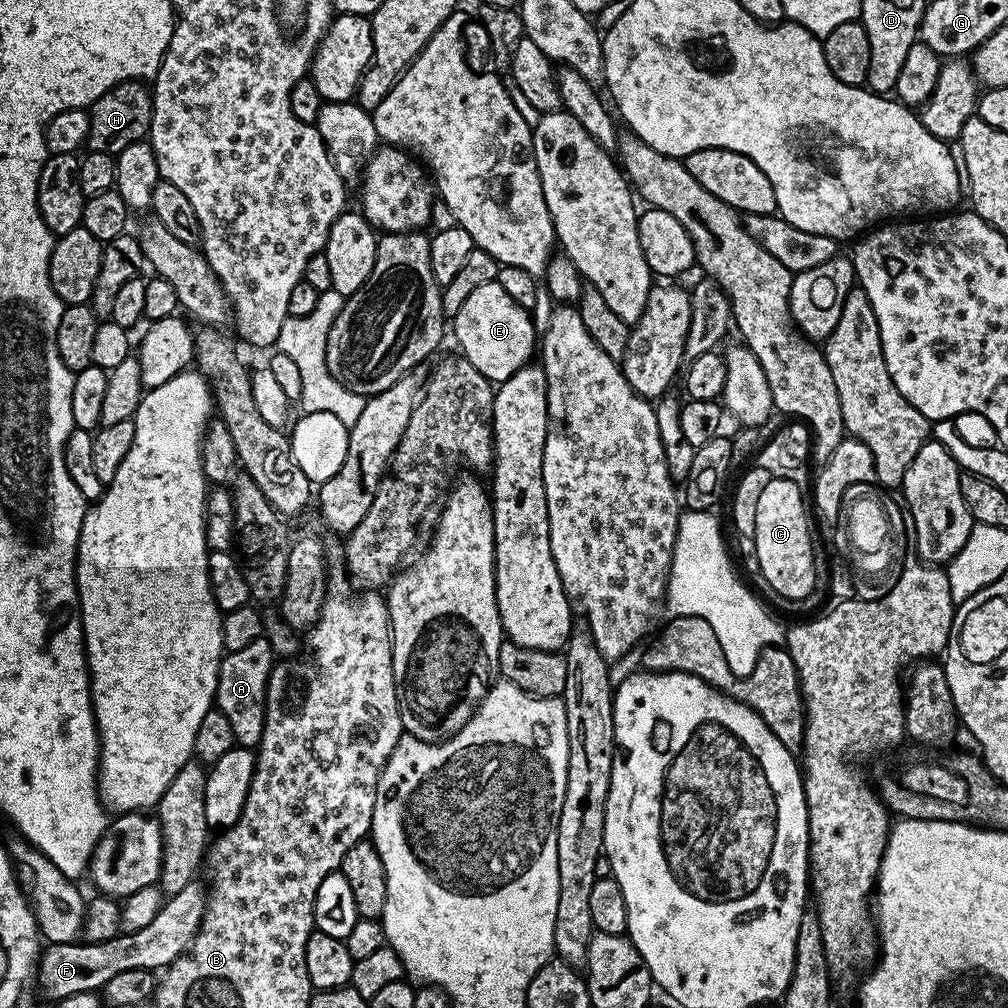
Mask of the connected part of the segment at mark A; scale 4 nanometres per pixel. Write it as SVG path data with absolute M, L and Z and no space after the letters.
M261 638L250 642L243 650L227 653L220 661L218 686L216 687L215 707L226 714L230 726L234 729L234 738L241 748L255 749L262 738L264 729L264 711L266 710L266 690L272 673L274 655L271 642Z

